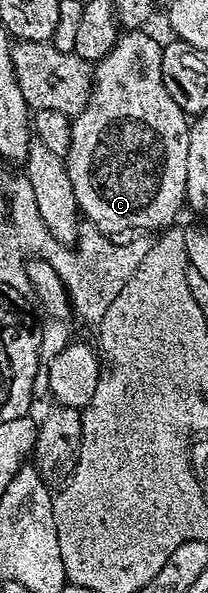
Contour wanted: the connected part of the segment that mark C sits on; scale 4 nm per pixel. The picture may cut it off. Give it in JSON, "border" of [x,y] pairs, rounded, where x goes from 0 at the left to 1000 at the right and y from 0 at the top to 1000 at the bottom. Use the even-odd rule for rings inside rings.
{"border":[[[692,49],[596,52],[553,81],[447,111],[447,153],[399,185],[351,199],[341,250],[303,261],[322,297],[341,297],[341,312],[361,317],[370,352],[423,379],[529,398],[567,398],[596,388],[769,391],[856,373],[851,359],[894,346],[918,206],[861,175],[822,169],[803,148],[784,148],[779,73],[697,56],[716,54]]]}

